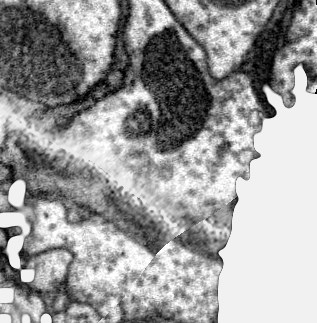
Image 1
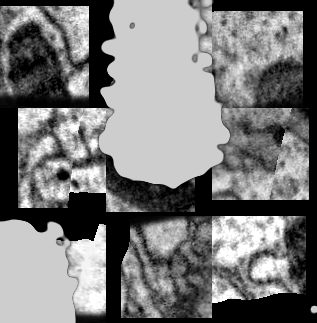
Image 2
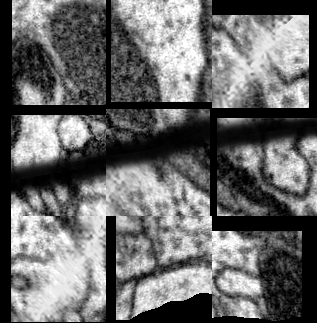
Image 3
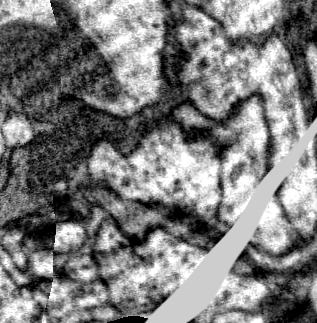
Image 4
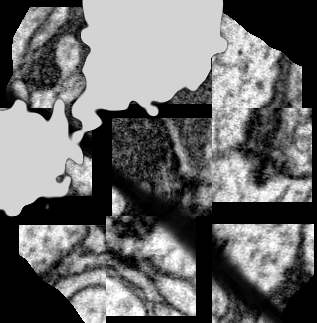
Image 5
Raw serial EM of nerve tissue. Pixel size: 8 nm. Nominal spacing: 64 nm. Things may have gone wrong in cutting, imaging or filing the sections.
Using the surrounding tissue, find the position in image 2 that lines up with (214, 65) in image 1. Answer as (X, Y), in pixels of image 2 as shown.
(74, 56)

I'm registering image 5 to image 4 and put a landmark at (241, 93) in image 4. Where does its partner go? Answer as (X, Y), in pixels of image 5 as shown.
(290, 178)

